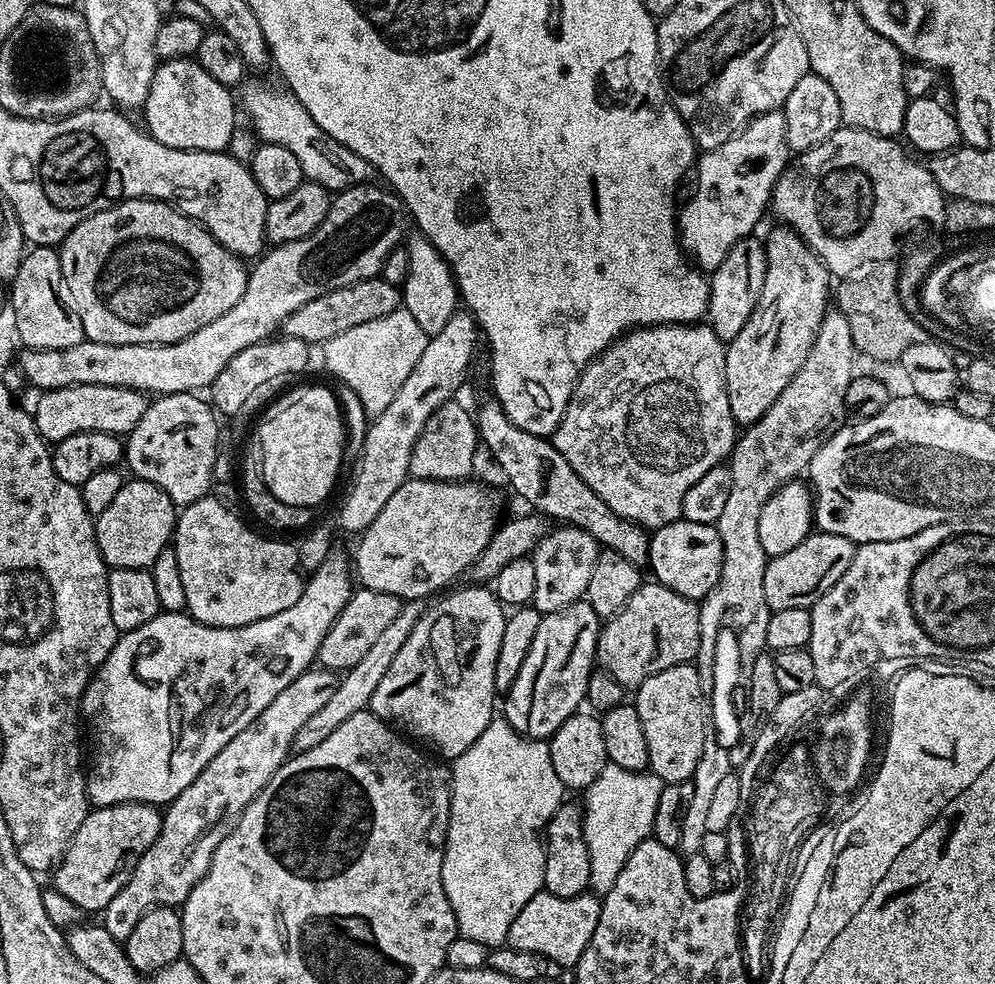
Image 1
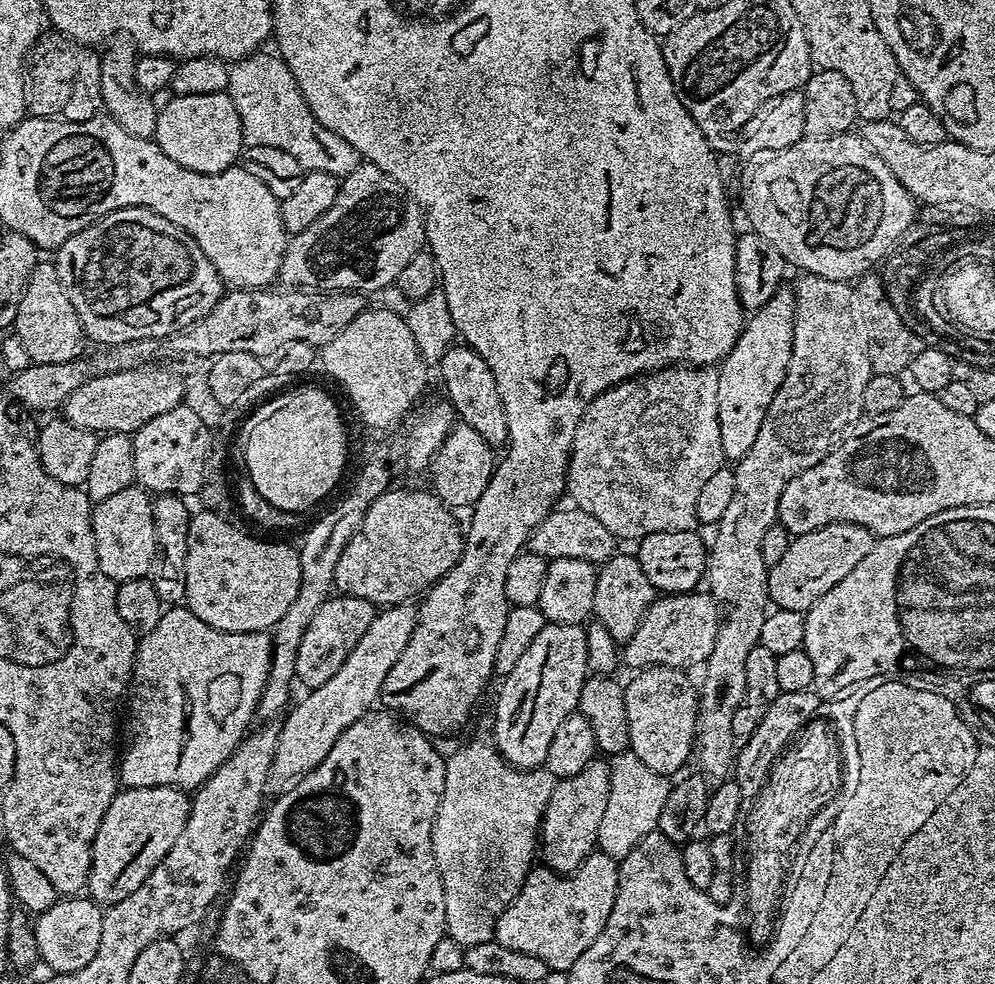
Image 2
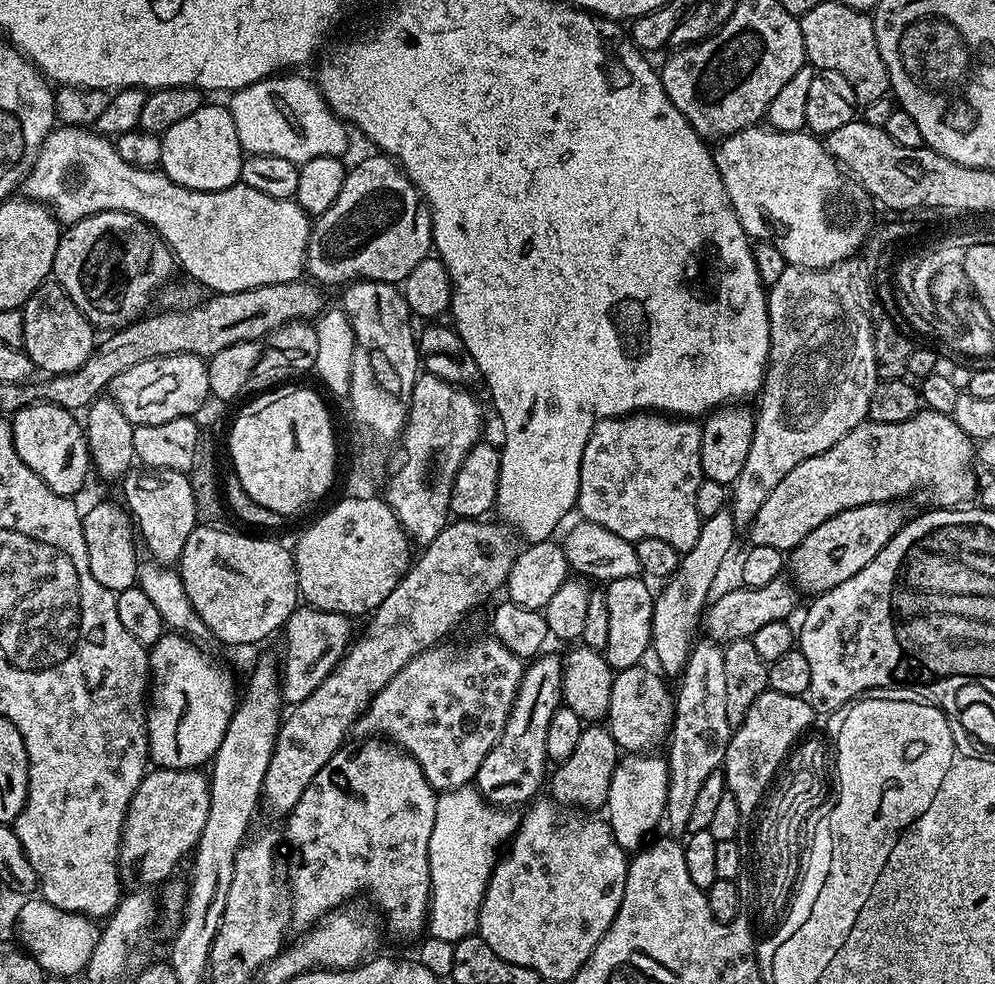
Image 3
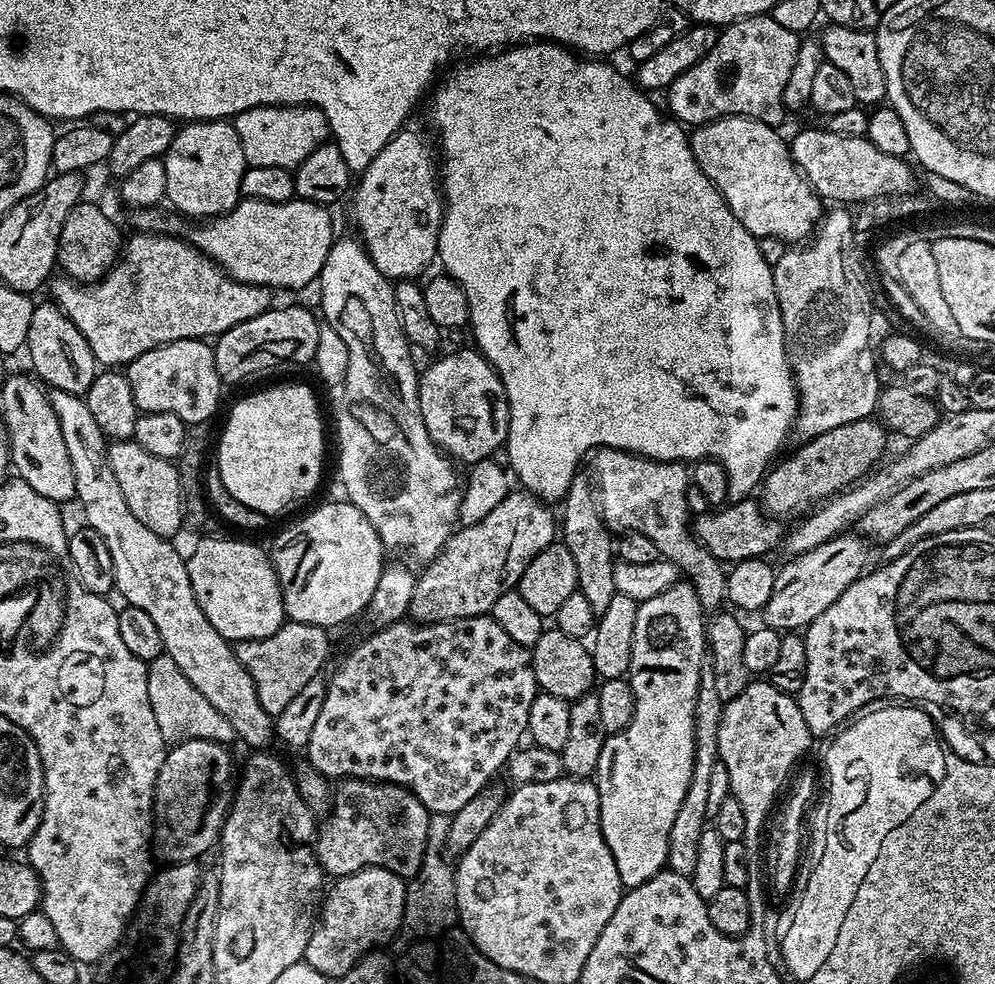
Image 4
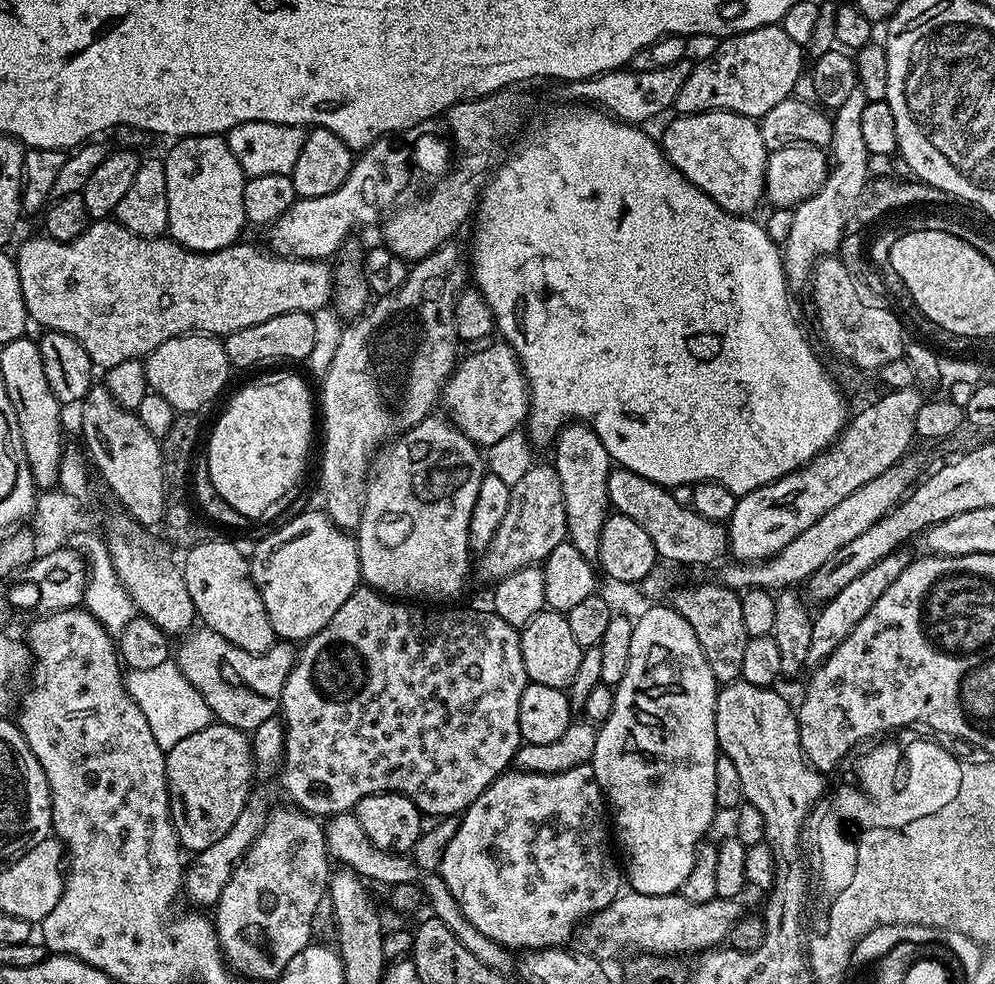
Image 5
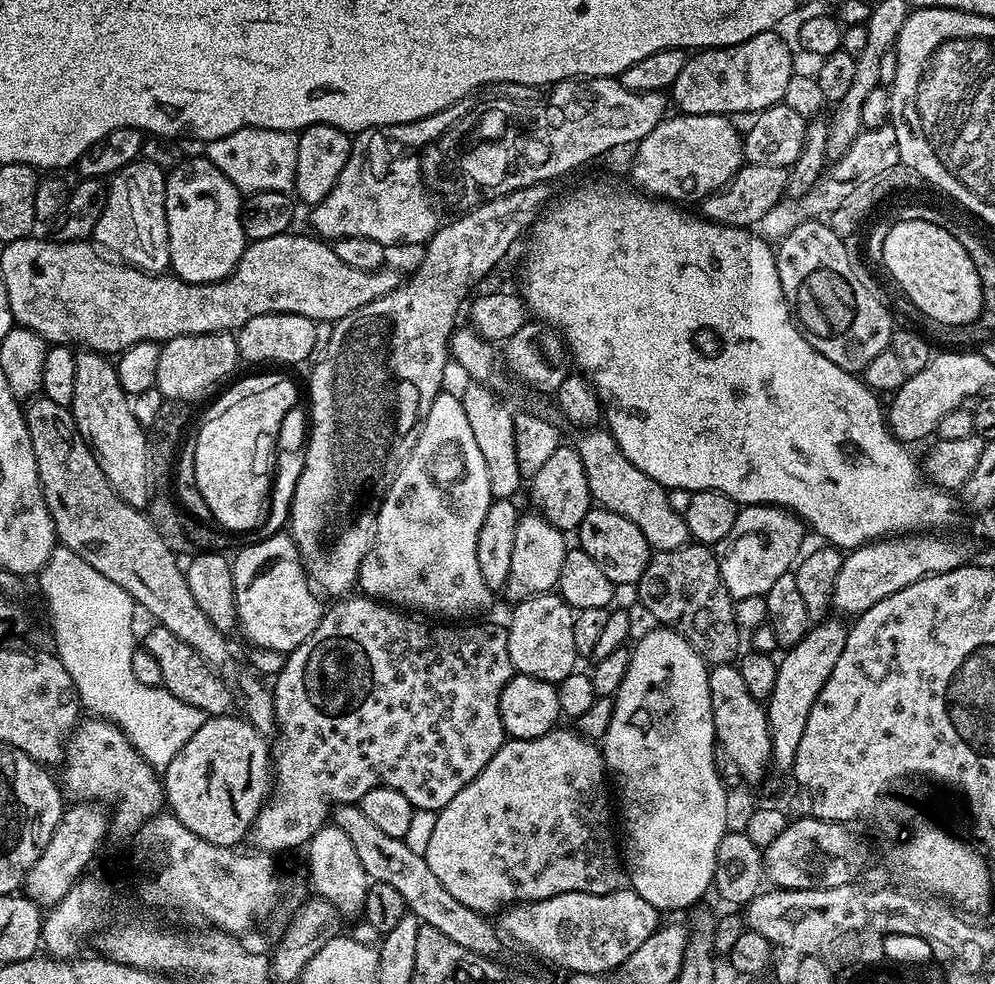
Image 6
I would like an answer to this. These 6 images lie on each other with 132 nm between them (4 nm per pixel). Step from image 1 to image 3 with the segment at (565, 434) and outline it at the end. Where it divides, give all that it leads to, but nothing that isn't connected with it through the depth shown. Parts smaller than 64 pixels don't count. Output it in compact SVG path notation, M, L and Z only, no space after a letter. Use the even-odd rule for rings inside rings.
M634 412L630 416L615 416L591 425L580 463L580 485L576 495L579 515L598 526L606 526L606 530L614 530L618 538L633 542L658 538L662 542L670 542L676 552L688 552L690 546L698 542L702 523L696 509L698 486L704 479L700 430L701 425L695 419L658 412Z

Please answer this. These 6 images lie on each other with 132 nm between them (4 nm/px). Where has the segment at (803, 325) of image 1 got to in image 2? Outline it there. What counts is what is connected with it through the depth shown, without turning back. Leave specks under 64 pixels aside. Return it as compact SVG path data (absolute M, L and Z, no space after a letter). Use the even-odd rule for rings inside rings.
M777 290L762 307L755 309L752 316L743 321L734 346L724 355L718 365L718 438L720 455L725 461L741 460L754 446L762 418L786 378L786 366L790 362L790 350L794 334L794 310L796 298L791 291Z

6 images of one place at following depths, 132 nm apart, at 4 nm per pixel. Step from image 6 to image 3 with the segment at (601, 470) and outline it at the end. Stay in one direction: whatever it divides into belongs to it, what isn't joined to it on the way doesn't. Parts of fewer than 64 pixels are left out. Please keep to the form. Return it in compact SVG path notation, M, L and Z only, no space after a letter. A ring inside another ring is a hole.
M921 410L906 418L906 422L868 420L854 426L854 430L830 446L830 450L814 454L814 458L806 458L806 462L798 462L798 466L794 466L794 470L790 470L790 474L786 474L786 478L782 478L782 482L770 490L770 498L758 506L758 512L754 514L752 523L747 525L746 532L752 544L774 546L788 554L800 545L810 530L818 530L822 522L834 518L834 514L842 514L842 510L867 504L900 502L903 496L911 492L928 492L929 498L933 500L931 503L942 508L964 506L978 492L971 464L974 464L974 442L951 416Z

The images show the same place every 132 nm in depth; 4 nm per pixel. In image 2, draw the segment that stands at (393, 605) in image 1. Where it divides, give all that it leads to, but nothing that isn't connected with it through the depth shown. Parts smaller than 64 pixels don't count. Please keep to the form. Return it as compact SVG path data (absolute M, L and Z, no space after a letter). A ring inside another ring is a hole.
M343 594L329 596L322 606L310 618L310 626L306 626L306 634L302 634L302 642L296 651L296 680L311 690L322 686L322 682L330 682L334 674L338 674L338 666L346 662L350 650L358 646L358 638L366 634L370 622L374 622L377 605L371 604L366 598L354 598Z

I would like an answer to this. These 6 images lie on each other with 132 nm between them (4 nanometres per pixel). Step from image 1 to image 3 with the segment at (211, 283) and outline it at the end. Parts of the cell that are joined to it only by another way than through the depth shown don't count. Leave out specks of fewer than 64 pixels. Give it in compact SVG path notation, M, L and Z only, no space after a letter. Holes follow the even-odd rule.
M99 212L63 229L52 276L93 326L115 330L141 319L156 288L177 268L172 249L147 222L125 212Z

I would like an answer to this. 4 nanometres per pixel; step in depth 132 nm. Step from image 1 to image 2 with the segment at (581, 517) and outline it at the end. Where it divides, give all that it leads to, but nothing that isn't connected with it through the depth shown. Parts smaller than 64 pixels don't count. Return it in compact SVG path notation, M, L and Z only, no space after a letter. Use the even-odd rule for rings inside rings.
M456 342L440 359L438 371L444 379L443 395L456 412L459 423L470 426L470 430L475 430L478 438L486 438L493 450L499 449L499 444L507 445L506 410L498 394L498 382L494 382L494 374L490 374L490 366L486 366L484 359L467 344Z

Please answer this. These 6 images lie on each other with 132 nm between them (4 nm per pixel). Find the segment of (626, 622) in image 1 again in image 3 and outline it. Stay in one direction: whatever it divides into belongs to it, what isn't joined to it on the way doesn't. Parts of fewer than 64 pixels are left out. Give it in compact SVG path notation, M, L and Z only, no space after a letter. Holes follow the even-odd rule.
M784 574L774 578L774 582L769 582L767 586L758 586L757 588L735 587L729 592L722 593L720 597L717 595L707 605L702 616L703 631L717 642L747 640L761 626L766 626L769 622L788 620L791 617L792 607L796 604L796 596L798 597L796 585Z

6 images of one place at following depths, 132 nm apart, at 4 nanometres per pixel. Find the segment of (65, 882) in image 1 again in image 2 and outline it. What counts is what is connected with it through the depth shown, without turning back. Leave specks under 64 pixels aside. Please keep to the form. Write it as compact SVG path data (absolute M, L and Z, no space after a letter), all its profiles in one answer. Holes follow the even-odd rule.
M170 786L121 787L110 802L110 810L98 826L92 843L92 861L88 871L86 892L101 906L117 904L122 898L130 898L146 878L170 854L192 805L189 793L182 788Z

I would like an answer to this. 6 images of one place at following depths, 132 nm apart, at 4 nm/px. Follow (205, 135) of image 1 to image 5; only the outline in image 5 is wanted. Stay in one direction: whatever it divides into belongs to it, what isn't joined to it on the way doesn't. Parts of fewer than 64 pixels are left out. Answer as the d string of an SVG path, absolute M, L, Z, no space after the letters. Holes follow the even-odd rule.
M223 135L186 136L175 141L168 156L163 157L166 170L166 198L168 199L167 235L184 248L194 252L214 252L237 243L240 231L246 228L242 194L244 193L245 174L238 166L227 139Z

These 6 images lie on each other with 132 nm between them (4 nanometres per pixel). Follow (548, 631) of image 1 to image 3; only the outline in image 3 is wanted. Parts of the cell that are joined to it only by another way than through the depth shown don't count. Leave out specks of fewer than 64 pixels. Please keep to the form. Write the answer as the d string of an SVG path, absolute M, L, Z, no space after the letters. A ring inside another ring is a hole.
M548 655L535 657L525 667L503 734L479 766L475 787L486 801L496 807L509 809L518 807L516 805L522 802L529 803L538 794L536 792L543 780L545 783L548 766L546 731L550 726L550 718L562 704L560 690L563 668L563 661L558 656Z

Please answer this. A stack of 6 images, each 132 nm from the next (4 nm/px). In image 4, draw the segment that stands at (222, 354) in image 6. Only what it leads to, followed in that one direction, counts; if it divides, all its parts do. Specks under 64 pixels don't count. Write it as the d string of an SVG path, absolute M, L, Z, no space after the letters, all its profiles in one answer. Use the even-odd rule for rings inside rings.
M203 339L171 341L146 350L126 365L130 390L134 390L134 402L140 412L178 414L191 426L204 424L216 412L220 404L222 381L214 366L213 345Z

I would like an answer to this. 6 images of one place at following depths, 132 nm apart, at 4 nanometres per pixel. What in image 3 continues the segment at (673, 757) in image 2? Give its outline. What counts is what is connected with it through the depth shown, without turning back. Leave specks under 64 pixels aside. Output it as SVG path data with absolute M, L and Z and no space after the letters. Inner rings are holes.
M644 667L619 669L613 675L610 686L610 710L606 717L606 727L617 749L628 754L644 754L655 749L652 748L655 744L663 745L672 730L673 693L668 693L664 685L665 677L659 671L651 672Z

